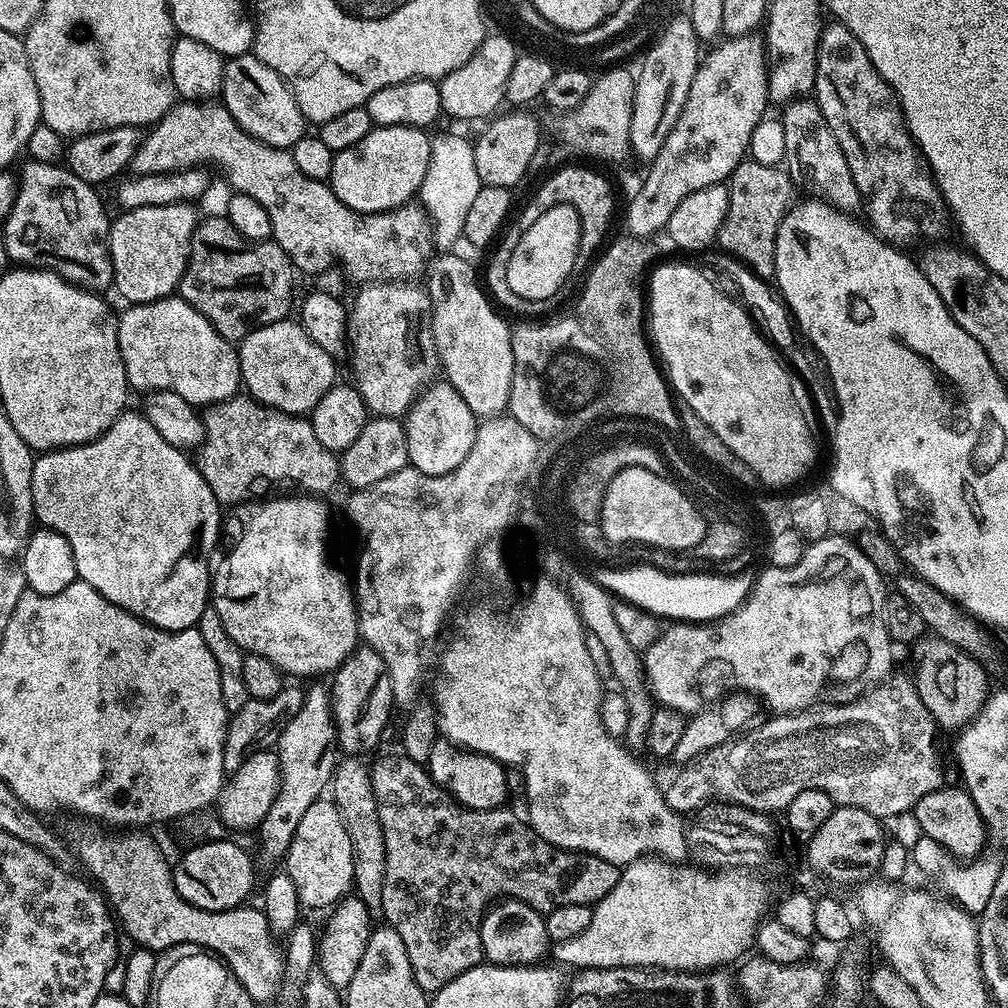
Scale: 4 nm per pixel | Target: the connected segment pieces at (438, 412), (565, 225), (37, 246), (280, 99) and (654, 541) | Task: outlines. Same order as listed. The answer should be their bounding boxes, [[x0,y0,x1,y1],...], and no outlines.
[[406,382,478,474],[506,204,580,302],[2,158,113,290],[218,54,306,149],[598,469,704,550]]

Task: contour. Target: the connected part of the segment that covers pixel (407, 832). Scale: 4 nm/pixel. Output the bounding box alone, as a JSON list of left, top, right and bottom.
[371,755,621,994]

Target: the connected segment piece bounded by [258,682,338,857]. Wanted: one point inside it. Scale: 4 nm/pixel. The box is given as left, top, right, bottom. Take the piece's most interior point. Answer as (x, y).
(308, 751)

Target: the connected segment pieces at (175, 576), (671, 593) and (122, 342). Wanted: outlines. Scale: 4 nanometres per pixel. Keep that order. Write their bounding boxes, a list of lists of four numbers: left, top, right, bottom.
[[32,411,222,632],[594,566,753,622],[116,294,242,406]]

